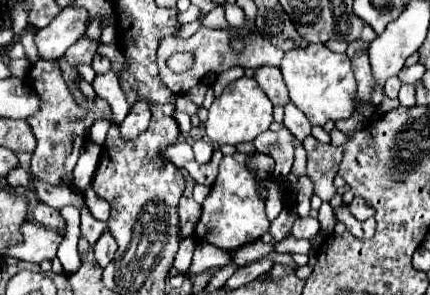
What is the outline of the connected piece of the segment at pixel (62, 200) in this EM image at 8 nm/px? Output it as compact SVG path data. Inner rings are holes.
M30 175L32 183L34 183L34 189L36 189L36 195L42 203L54 207L54 209L62 209L66 205L76 205L78 209L84 207L84 197L82 195L76 195L70 187L56 187L56 185L48 185L48 183L42 183L38 181L34 175Z

